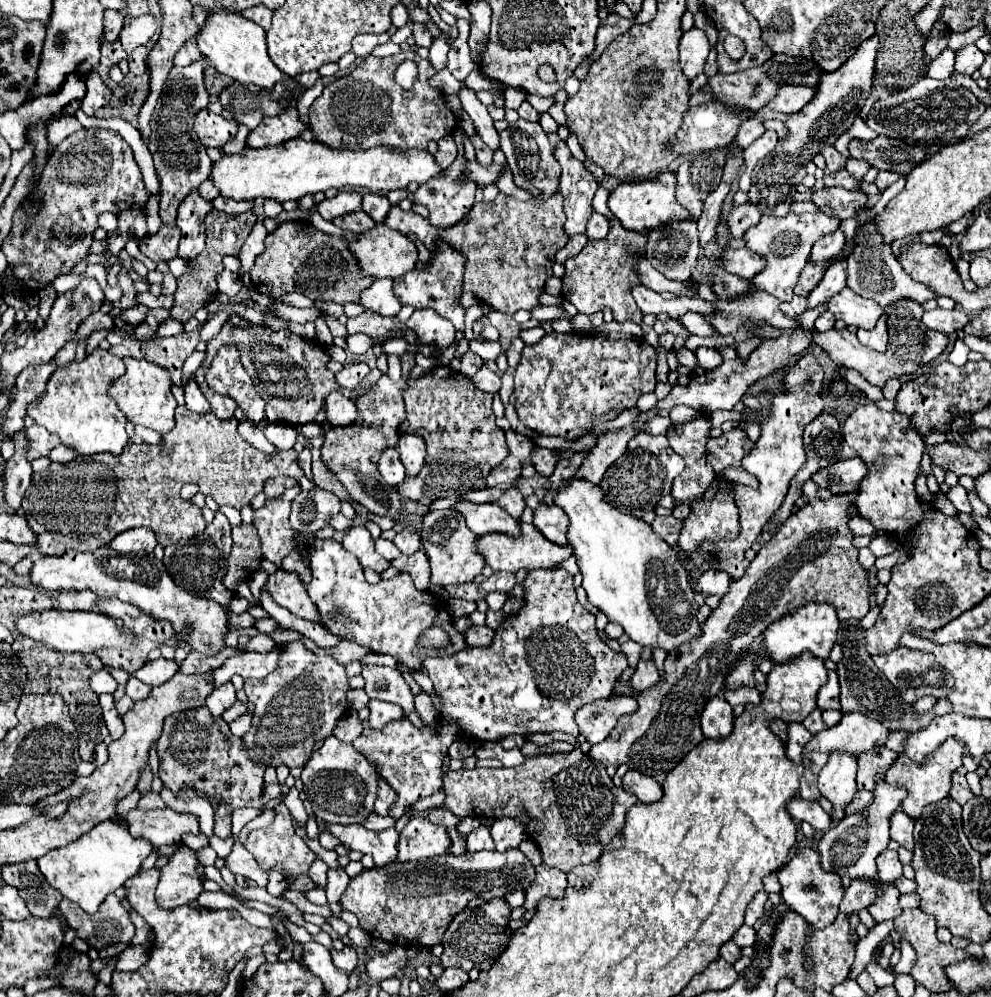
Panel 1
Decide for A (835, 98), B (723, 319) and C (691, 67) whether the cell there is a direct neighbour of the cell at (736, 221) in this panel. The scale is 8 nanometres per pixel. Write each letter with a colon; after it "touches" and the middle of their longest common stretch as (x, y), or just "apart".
A: touches (756, 205)
B: apart
C: apart

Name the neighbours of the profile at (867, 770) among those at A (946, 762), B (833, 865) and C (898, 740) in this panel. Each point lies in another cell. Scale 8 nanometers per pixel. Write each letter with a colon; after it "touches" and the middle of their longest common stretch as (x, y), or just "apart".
A: touches (892, 763)
B: touches (875, 780)
C: touches (890, 749)

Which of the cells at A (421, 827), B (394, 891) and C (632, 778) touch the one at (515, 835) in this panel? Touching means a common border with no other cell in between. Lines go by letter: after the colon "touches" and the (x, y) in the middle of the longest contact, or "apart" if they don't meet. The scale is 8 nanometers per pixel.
A: apart
B: touches (506, 850)
C: apart

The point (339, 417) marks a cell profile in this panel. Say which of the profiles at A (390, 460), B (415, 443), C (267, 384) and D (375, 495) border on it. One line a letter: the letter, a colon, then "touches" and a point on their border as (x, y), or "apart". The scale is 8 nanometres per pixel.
A: apart
B: apart
C: touches (327, 395)
D: touches (349, 423)

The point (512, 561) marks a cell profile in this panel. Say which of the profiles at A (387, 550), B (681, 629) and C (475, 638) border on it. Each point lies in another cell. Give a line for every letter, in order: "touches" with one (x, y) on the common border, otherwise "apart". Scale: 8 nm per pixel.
A: apart
B: touches (571, 546)
C: apart

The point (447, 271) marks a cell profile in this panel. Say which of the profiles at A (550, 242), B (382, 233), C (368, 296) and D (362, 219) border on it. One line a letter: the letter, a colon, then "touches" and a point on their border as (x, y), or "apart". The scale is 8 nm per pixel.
A: touches (456, 251)
B: touches (406, 272)
C: touches (396, 294)
D: apart

